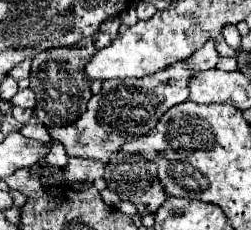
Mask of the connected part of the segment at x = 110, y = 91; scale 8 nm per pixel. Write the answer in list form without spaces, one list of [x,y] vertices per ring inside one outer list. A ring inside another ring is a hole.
[[[206,43],[200,51],[196,51],[190,61],[182,61],[178,65],[172,65],[170,69],[164,69],[164,73],[146,75],[140,79],[108,79],[102,83],[100,93],[92,95],[88,101],[86,113],[66,125],[66,127],[47,127],[50,137],[66,147],[68,157],[80,157],[80,159],[94,159],[100,163],[108,163],[112,155],[116,155],[124,143],[134,141],[148,133],[158,119],[174,105],[180,105],[190,99],[188,81],[196,73],[202,73],[206,69],[214,69],[218,63],[218,53],[214,49],[214,43]]]

